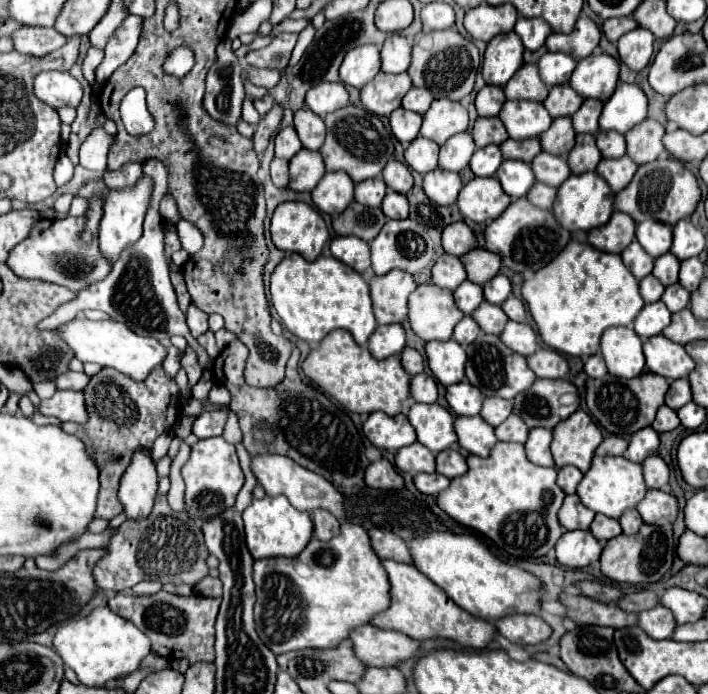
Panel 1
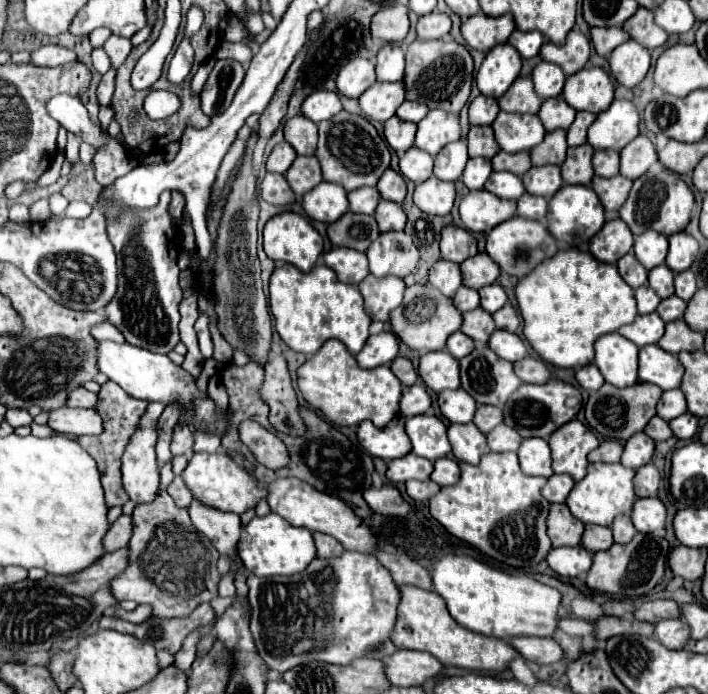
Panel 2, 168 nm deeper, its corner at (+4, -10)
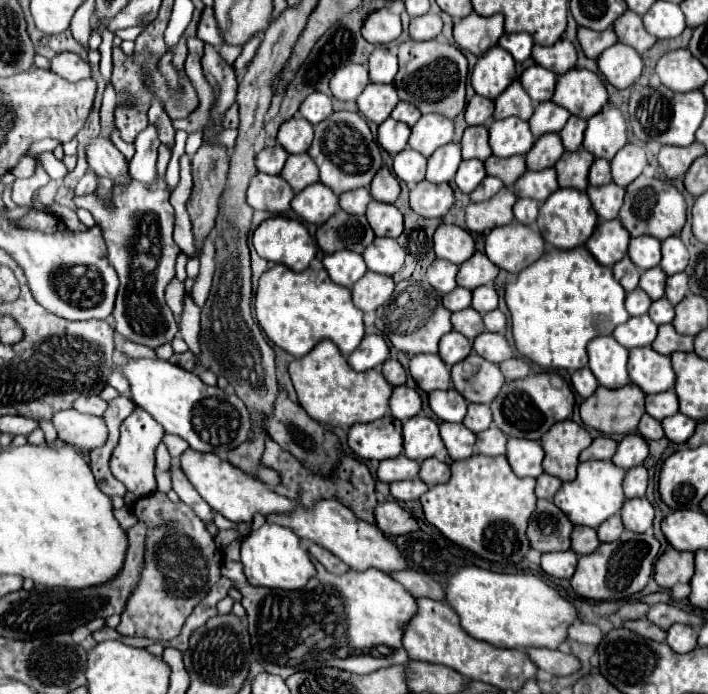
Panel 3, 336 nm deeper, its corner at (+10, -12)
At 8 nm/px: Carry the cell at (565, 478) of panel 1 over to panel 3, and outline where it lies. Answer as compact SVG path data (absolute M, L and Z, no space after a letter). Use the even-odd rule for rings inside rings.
M541 474L537 478L537 488L535 488L535 494L537 498L545 498L545 500L553 500L553 496L557 494L557 490L561 488L561 480L555 478L555 476L549 476L549 474Z

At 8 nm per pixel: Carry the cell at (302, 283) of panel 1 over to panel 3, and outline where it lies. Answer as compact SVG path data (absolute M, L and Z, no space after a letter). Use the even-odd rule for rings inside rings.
M283 264L267 270L255 294L255 316L267 334L267 338L293 354L295 358L305 356L321 340L333 340L341 354L347 358L363 340L363 312L351 302L351 290L329 280L325 270L303 270L293 272Z

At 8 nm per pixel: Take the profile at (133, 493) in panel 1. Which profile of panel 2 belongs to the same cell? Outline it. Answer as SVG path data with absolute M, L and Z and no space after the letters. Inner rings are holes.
M151 402L147 406L145 416L143 416L143 420L139 420L139 426L137 426L135 434L131 436L131 442L127 444L123 458L121 458L123 486L129 494L129 498L135 500L137 504L151 502L159 492L159 464L157 464L157 456L155 456L155 444L157 444L157 420L159 420L163 408L165 408L165 404L161 404L161 402Z

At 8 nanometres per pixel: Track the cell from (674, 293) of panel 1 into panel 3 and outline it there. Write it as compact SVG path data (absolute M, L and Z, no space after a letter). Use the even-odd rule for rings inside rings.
M659 298L651 304L649 308L649 316L655 324L667 324L667 322L673 322L675 318L675 308L673 304L667 300L667 298Z

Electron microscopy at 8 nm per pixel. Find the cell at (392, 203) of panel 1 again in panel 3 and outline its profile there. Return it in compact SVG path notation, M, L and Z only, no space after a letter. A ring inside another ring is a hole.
M373 200L367 208L367 220L375 236L397 238L403 232L403 214L393 204Z

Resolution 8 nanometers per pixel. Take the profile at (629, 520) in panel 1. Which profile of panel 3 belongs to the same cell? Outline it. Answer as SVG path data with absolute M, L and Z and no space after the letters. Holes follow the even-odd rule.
M611 516L609 520L605 520L605 522L597 528L597 534L599 534L599 540L601 540L601 542L613 542L613 540L617 540L623 532L625 532L625 526L623 526L623 522L621 522L621 516Z

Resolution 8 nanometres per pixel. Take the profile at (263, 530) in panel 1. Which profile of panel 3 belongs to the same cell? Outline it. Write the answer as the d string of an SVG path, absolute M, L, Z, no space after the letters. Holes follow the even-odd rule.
M263 524L259 530L253 530L241 542L241 564L251 584L285 590L297 590L305 586L305 580L309 580L309 576L313 576L315 572L315 566L301 538L289 528L283 528L279 524Z

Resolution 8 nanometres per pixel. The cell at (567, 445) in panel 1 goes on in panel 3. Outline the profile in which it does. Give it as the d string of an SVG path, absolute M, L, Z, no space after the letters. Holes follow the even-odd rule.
M573 420L553 424L553 428L541 438L541 446L545 450L545 472L561 478L563 482L573 480L579 464L579 454L591 442L593 438L589 436L589 432Z

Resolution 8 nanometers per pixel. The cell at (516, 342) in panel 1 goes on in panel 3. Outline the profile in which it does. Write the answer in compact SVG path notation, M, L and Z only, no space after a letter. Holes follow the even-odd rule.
M483 332L481 336L475 338L473 342L473 350L483 356L485 360L493 360L495 364L513 358L513 348L509 346L507 338L503 334L491 334L491 332Z

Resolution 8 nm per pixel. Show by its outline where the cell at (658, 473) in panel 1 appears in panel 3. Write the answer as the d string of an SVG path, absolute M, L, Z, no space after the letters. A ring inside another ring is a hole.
M637 466L633 470L627 470L627 476L623 480L623 490L627 498L641 498L647 490L647 470L645 466Z

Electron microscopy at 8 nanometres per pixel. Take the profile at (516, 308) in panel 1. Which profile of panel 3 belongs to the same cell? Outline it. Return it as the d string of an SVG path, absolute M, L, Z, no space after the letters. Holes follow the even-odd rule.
M493 310L493 312L485 314L483 322L485 322L489 332L501 332L503 334L505 328L507 328L507 318L505 318L505 314L501 310Z

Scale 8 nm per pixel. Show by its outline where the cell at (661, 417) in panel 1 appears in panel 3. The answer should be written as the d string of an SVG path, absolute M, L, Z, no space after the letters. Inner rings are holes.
M645 414L645 416L641 418L637 430L639 430L639 434L641 434L645 440L659 440L659 438L665 436L661 422L655 420L655 418L651 418L649 414Z

